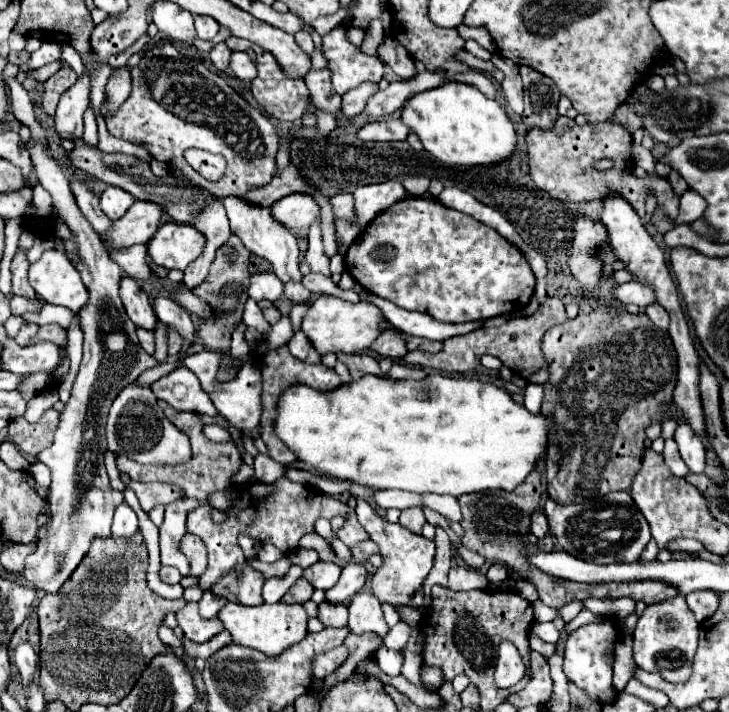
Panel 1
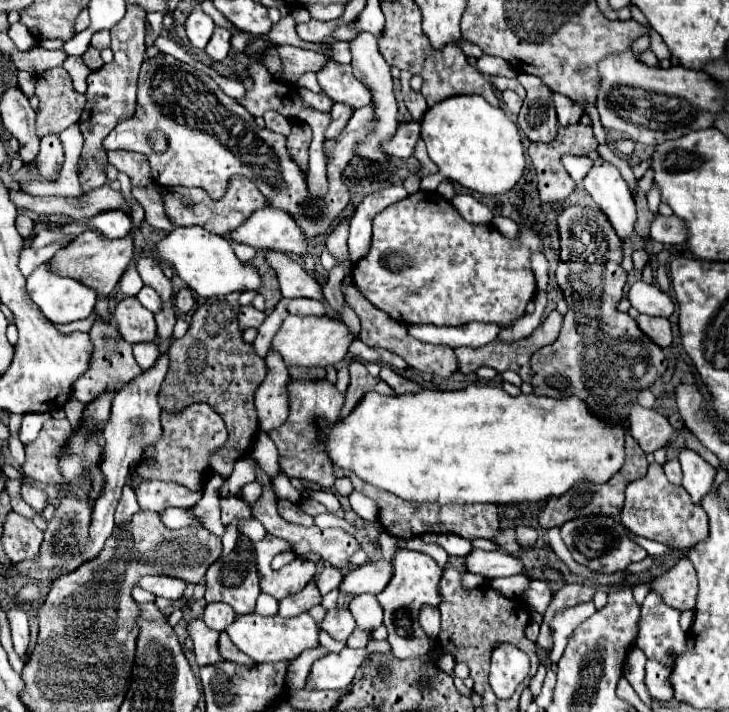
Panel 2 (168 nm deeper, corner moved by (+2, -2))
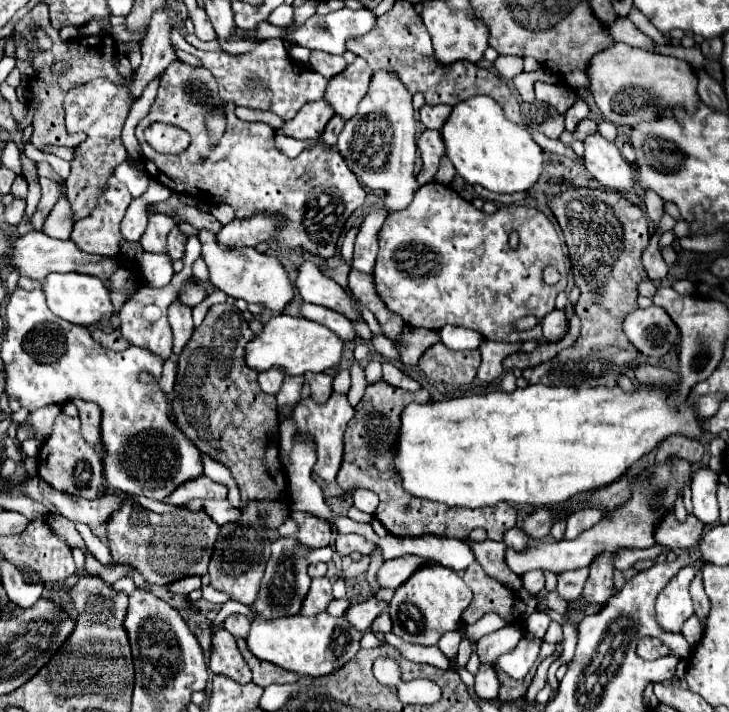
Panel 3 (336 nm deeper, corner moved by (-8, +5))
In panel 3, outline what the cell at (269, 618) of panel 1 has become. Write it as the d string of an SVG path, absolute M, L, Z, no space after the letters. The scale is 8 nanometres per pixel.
M320 613L314 617L294 615L276 621L256 619L252 621L252 629L248 635L250 651L260 659L272 665L278 665L286 671L294 671L298 675L322 677L346 665L352 657L356 657L362 641L362 633L352 627L344 617L332 617L328 613Z

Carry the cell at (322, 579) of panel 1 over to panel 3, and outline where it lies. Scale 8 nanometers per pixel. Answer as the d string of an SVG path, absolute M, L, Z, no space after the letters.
M344 557L344 575L346 577L358 577L368 569L368 563L370 563L368 557L364 557L362 561L352 561L350 557Z

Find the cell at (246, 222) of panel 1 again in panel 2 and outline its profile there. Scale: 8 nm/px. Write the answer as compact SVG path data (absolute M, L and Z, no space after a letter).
M270 250L270 252L266 252L266 262L276 272L276 278L278 278L282 296L286 296L286 298L306 296L306 298L322 300L322 288L320 288L320 284L314 280L314 276L310 276L288 254Z

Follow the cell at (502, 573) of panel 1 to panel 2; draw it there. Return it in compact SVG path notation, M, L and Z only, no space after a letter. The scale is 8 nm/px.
M516 574L516 576L506 576L506 578L494 578L490 582L490 586L498 592L502 592L504 596L510 596L510 598L518 598L522 596L522 592L526 590L528 586L528 576L526 574Z

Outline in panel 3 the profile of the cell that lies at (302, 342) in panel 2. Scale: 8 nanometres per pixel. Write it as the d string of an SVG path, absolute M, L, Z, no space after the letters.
M274 315L262 329L260 335L256 335L246 345L246 365L258 373L268 369L280 369L284 375L304 375L308 371L312 373L324 373L326 369L332 369L340 363L344 343L324 325L292 317L292 315Z

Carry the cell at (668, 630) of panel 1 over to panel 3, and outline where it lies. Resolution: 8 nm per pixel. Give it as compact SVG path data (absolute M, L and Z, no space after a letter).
M684 567L658 595L656 601L656 619L660 621L662 629L678 633L684 625L684 621L694 613L692 599L688 593L688 587L692 579L696 577L694 567Z

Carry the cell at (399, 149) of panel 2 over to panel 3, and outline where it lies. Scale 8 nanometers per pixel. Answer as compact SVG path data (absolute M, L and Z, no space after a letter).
M426 129L418 139L418 149L420 149L422 161L424 161L424 167L418 173L418 183L420 185L432 183L434 175L438 171L438 163L444 157L444 141L442 141L440 133L432 131L432 129Z

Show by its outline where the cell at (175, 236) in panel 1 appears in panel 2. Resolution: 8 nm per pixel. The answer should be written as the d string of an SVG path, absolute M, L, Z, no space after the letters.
M190 226L166 232L166 236L154 248L154 258L160 264L168 264L202 298L226 296L236 290L258 290L262 286L256 268L240 262L232 252L228 240L224 236L210 234L206 228Z

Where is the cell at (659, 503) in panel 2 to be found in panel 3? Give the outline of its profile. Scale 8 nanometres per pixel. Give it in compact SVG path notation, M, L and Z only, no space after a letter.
M670 513L656 529L656 543L668 549L692 549L698 545L702 531L704 525L694 515L688 515L684 523L678 523L674 513Z

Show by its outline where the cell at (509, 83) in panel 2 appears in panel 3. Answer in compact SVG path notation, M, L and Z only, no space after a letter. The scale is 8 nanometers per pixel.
M536 83L536 99L542 103L548 103L558 109L560 115L566 115L566 111L576 103L576 91L564 83L548 85L548 83Z

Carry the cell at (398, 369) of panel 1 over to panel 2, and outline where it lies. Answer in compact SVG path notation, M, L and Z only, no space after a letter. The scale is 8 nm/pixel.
M382 366L382 370L380 370L380 378L382 378L388 386L392 386L392 390L394 390L396 394L404 394L404 392L418 392L418 390L422 388L418 382L412 382L412 380L408 380L408 378L404 378L404 376L396 374L390 366Z

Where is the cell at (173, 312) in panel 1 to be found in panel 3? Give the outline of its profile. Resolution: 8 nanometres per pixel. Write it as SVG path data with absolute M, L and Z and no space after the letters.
M142 253L140 259L140 269L146 285L150 287L164 287L170 283L174 269L172 269L172 259L164 253Z

